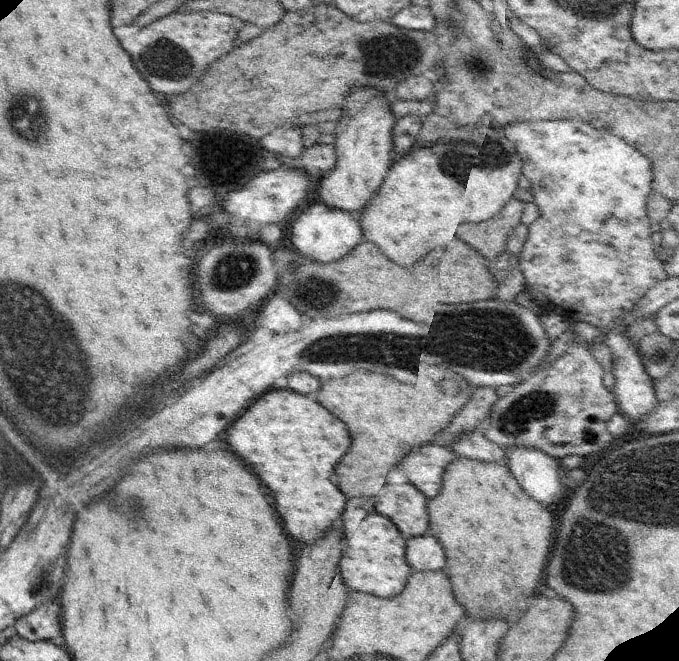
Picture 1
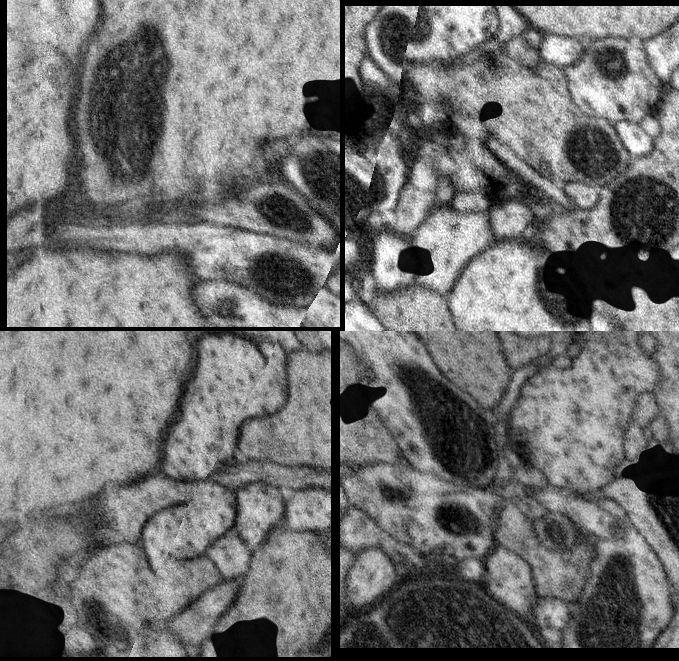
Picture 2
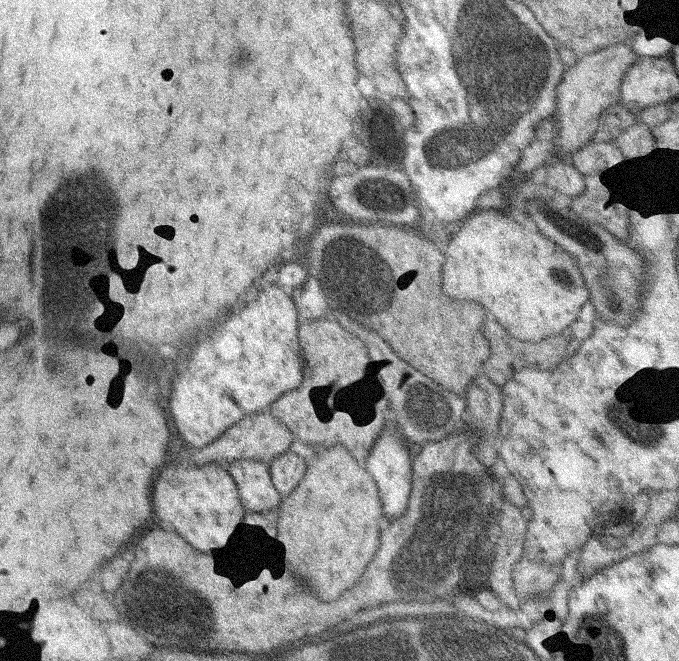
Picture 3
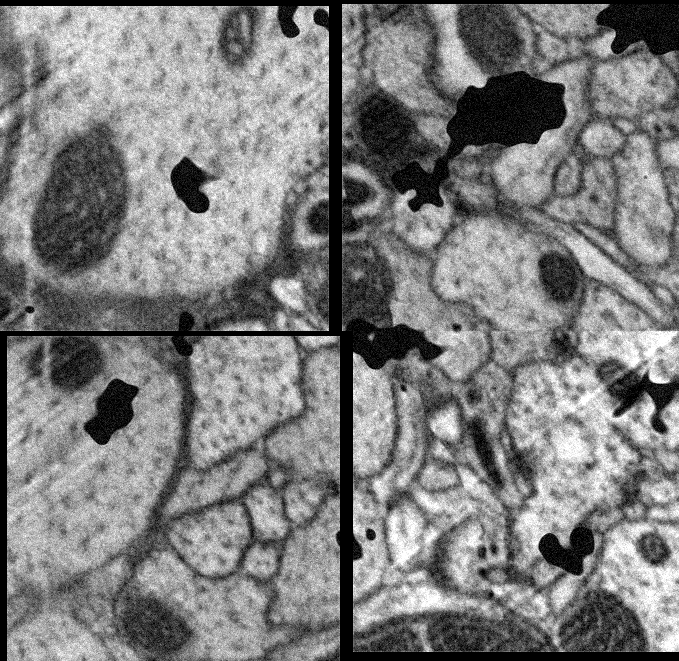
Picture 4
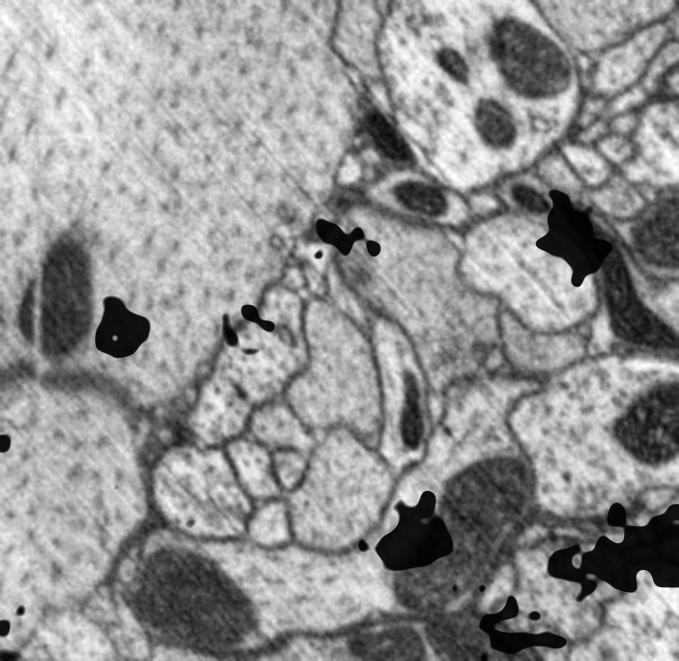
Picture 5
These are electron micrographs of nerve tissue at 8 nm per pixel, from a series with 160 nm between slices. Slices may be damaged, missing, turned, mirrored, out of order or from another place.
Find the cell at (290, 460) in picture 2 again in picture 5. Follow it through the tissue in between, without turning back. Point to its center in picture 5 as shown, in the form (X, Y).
(343, 386)

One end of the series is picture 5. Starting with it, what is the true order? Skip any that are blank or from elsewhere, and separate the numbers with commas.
5, 3, 4, 1, 2

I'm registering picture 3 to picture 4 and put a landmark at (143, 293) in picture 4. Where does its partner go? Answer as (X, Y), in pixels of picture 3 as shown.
(151, 276)

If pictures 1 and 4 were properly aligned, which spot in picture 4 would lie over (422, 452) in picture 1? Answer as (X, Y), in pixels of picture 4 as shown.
(318, 498)

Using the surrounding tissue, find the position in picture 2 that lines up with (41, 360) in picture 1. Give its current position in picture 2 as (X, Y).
(110, 154)

